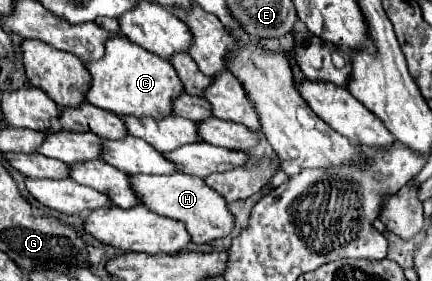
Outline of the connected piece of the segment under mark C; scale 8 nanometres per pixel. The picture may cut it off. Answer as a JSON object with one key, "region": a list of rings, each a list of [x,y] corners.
{"region":[[[115,36],[105,42],[105,54],[99,60],[83,62],[91,74],[89,90],[85,100],[97,108],[109,110],[113,114],[133,114],[133,116],[171,116],[171,100],[183,94],[181,80],[175,76],[169,60],[163,60],[141,46],[133,44],[125,36]]]}

